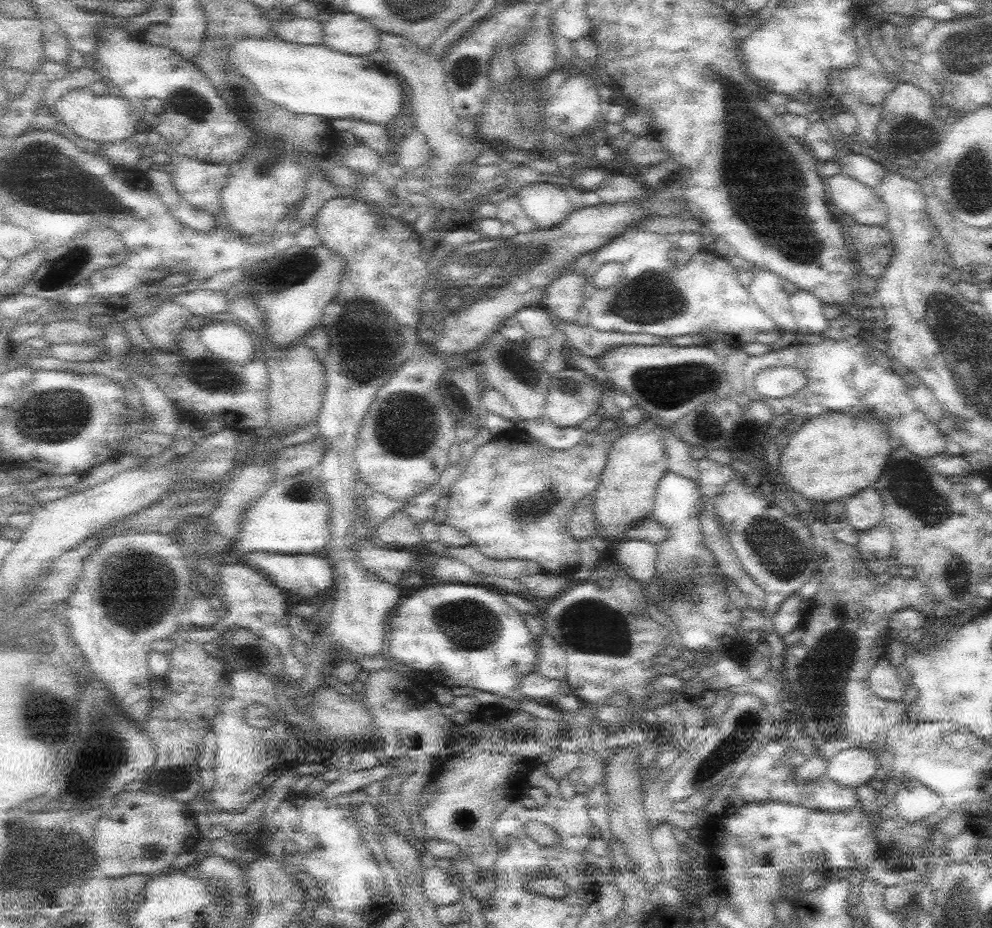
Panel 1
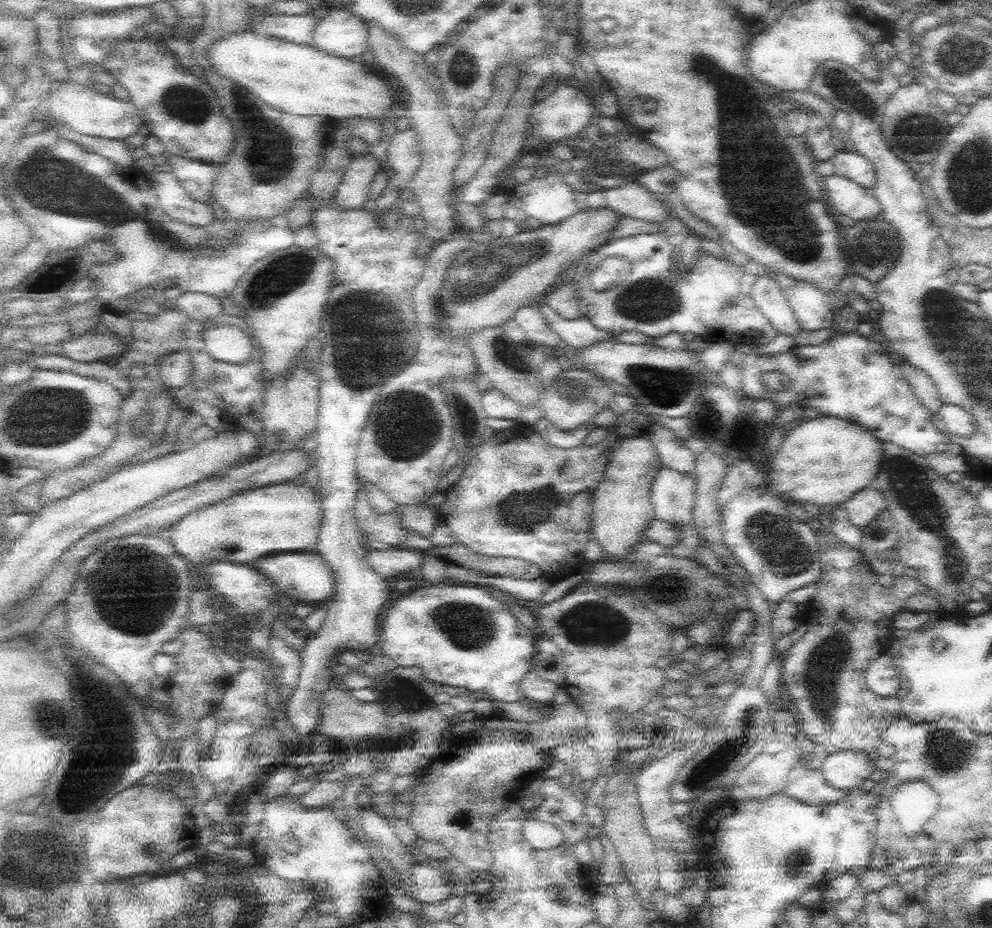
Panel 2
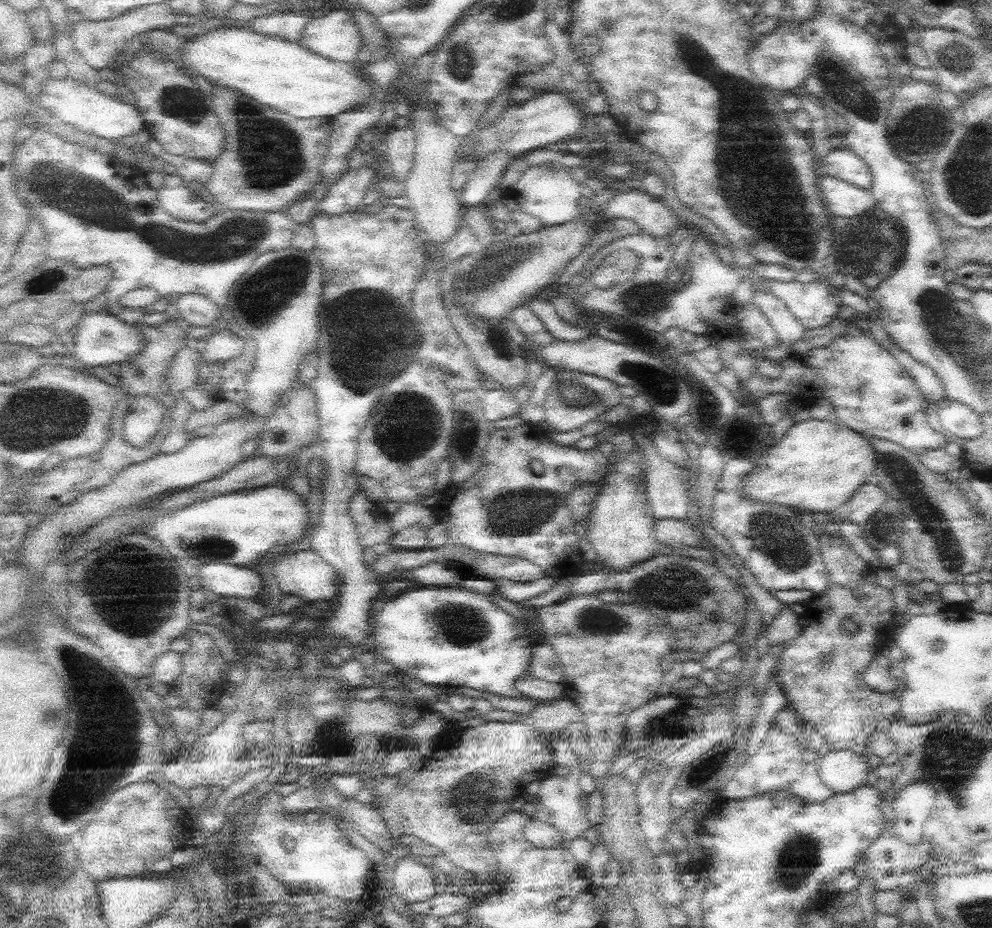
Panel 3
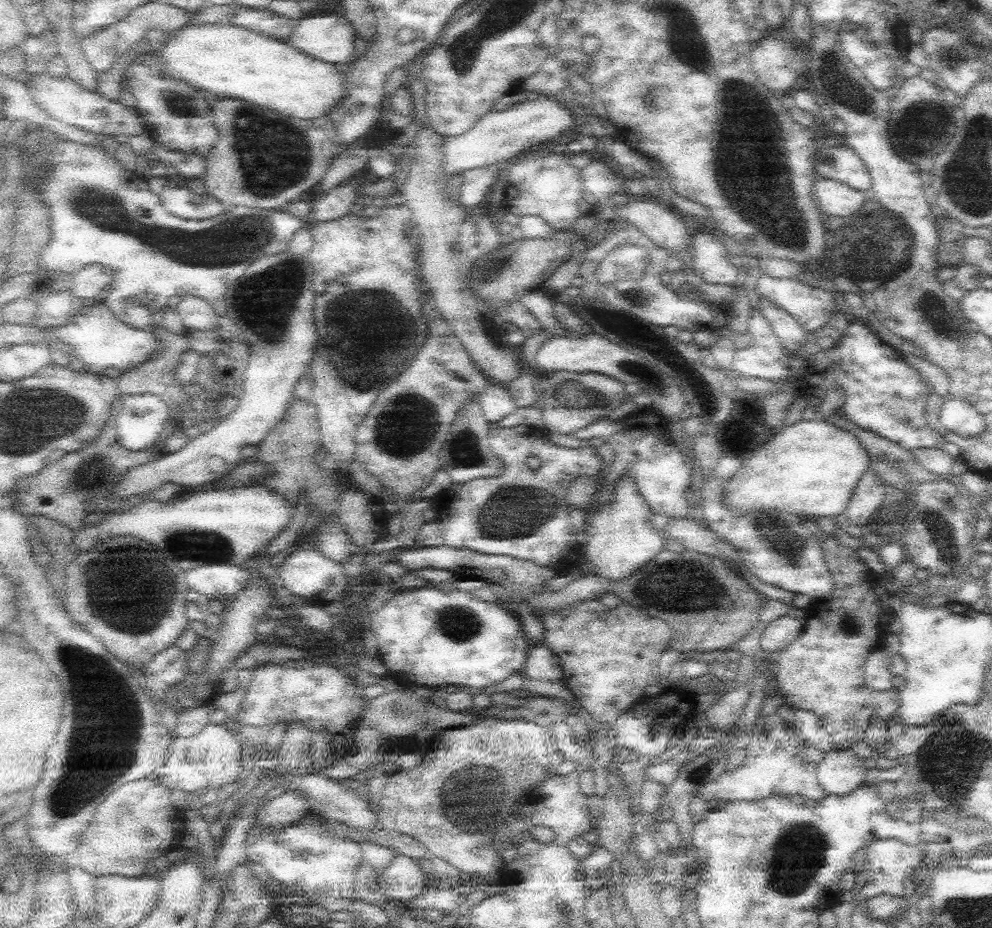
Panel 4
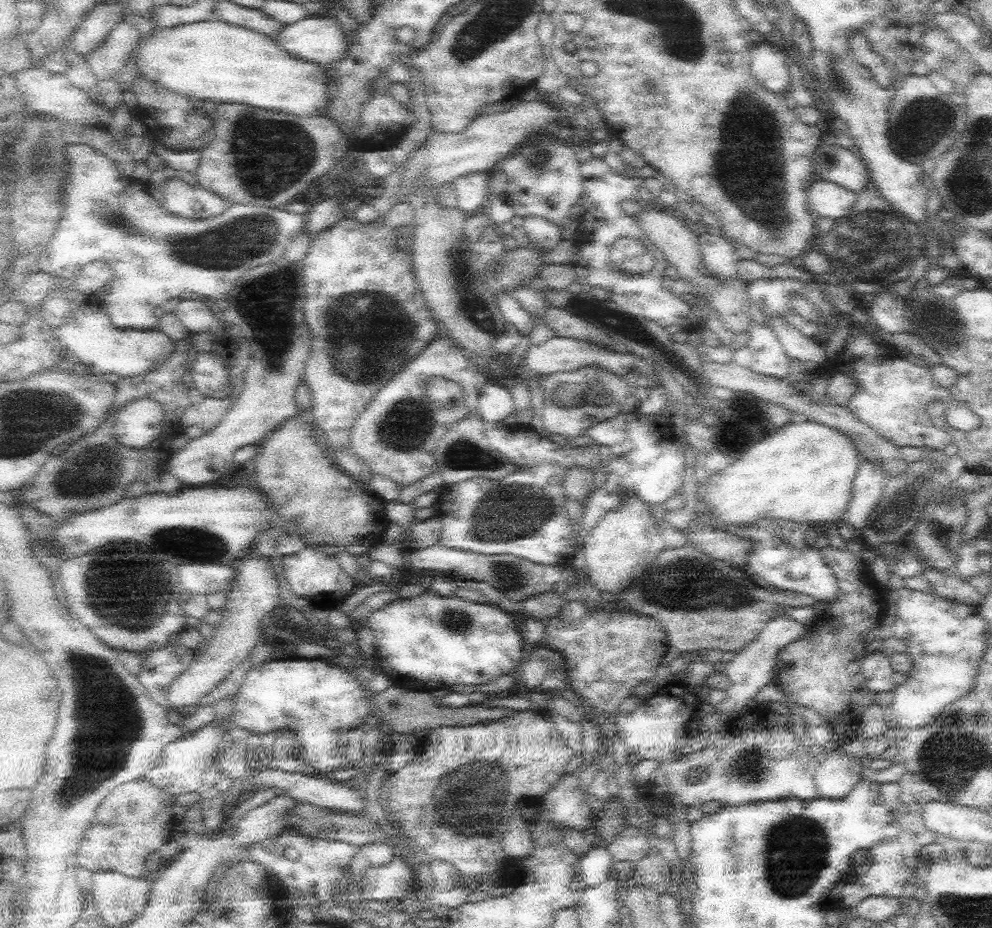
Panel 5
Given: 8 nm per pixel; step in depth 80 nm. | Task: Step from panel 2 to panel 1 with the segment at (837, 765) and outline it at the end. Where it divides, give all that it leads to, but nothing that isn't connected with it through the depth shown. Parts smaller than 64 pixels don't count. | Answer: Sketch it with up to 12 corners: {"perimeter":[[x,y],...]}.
{"perimeter":[[849,748],[828,761],[826,776],[857,789],[876,777],[873,750]]}

